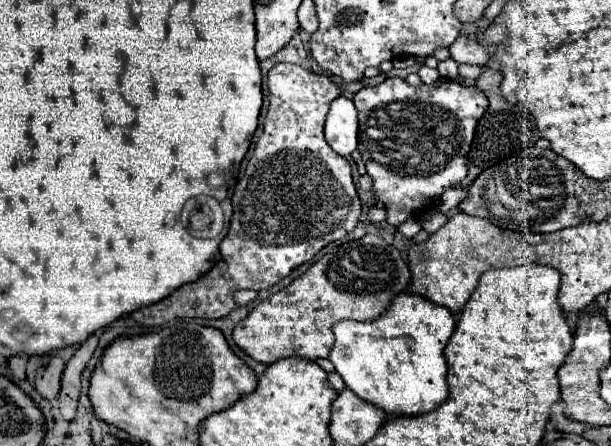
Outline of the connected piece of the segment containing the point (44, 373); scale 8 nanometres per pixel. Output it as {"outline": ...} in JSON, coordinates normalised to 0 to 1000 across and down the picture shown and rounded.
{"outline":[[[83,798],[77,825],[67,821],[67,803],[51,803],[44,812],[44,852],[70,892],[90,897],[100,870],[103,825],[106,825],[106,812],[100,798]]]}

